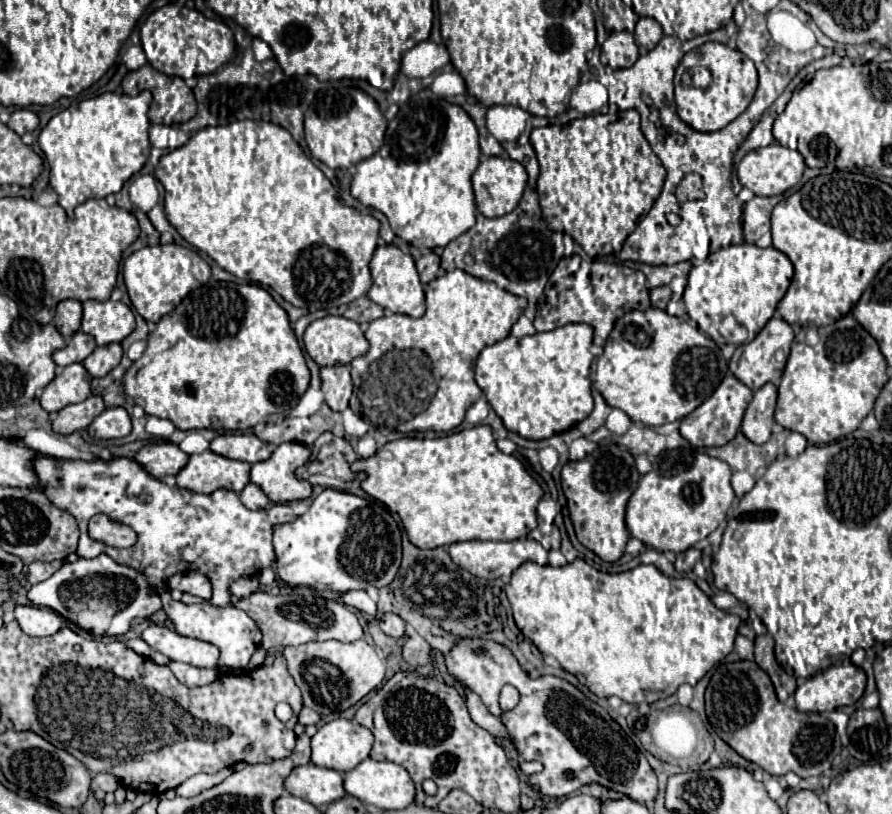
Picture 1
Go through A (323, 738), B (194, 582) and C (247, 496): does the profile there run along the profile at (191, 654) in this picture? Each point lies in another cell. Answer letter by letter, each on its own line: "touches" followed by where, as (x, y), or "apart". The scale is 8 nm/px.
A: apart
B: apart
C: apart

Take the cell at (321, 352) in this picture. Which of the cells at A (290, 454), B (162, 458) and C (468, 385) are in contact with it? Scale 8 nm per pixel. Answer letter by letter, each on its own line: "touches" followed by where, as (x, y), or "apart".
A: apart
B: apart
C: touches (367, 349)

